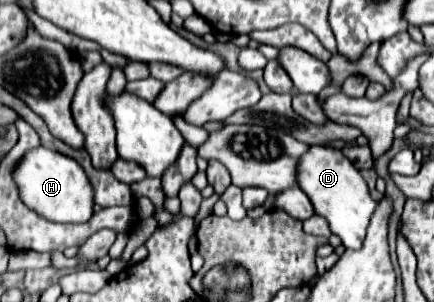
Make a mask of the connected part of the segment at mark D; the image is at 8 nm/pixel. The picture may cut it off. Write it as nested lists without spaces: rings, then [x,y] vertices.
[[[311,146],[309,152],[305,152],[299,160],[299,186],[313,202],[315,212],[329,222],[331,232],[341,238],[343,246],[349,250],[359,250],[359,246],[363,246],[371,216],[377,208],[377,200],[371,198],[361,172],[347,162],[341,150]]]

